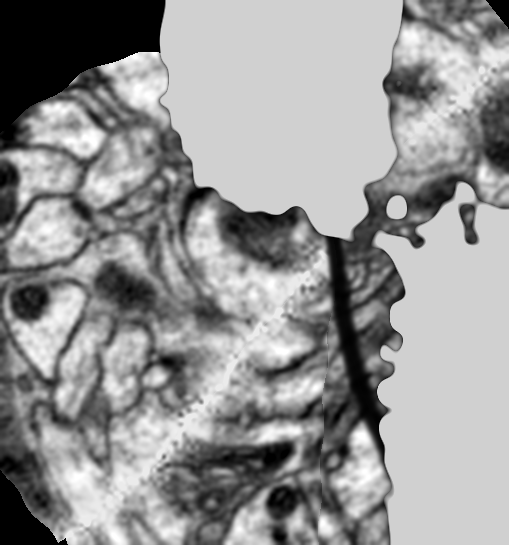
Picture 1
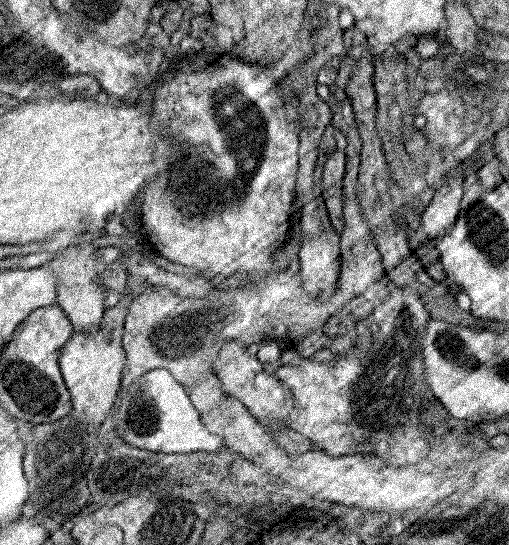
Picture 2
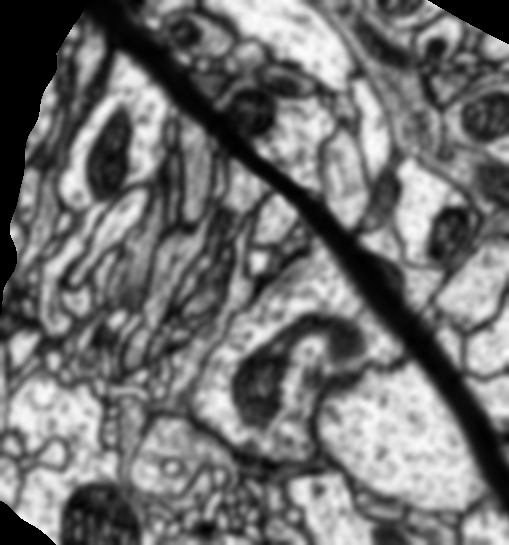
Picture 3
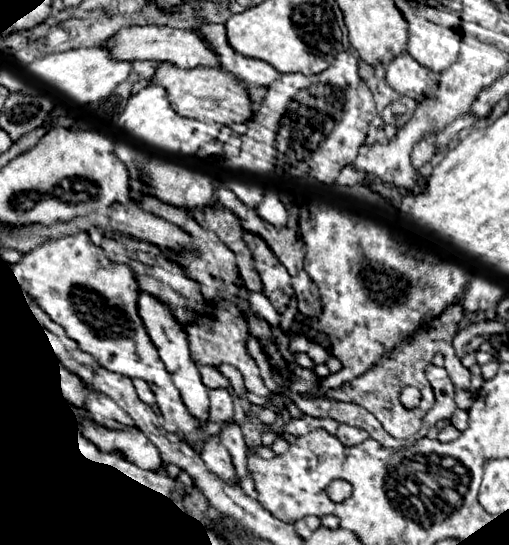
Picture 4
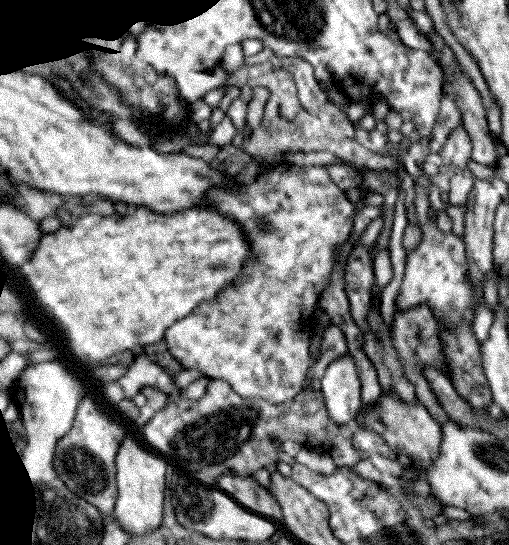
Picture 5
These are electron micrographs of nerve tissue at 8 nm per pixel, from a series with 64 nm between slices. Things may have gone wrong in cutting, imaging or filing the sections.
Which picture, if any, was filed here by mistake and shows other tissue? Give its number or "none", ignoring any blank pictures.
none

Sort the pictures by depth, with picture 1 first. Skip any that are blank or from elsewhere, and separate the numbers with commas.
1, 2, 3, 4, 5

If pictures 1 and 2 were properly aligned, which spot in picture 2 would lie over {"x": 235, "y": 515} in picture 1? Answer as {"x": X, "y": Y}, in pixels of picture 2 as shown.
{"x": 434, "y": 389}

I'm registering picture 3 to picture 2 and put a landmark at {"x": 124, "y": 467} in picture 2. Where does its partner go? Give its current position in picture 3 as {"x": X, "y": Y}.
{"x": 498, "y": 192}

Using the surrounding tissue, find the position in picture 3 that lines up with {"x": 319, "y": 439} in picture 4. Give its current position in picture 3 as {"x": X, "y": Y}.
{"x": 92, "y": 412}

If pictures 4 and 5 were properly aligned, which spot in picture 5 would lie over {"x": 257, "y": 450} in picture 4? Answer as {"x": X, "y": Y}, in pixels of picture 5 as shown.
{"x": 419, "y": 126}

